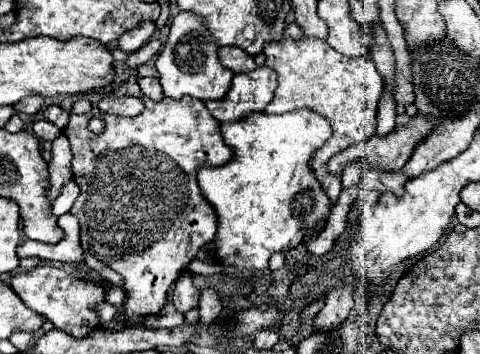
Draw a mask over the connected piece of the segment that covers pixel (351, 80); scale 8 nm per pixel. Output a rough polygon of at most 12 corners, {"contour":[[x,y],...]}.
{"contour":[[308,37],[268,43],[278,73],[264,111],[310,107],[332,137],[310,159],[330,201],[326,163],[374,135],[384,89],[374,61]]}

